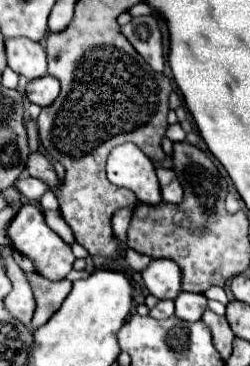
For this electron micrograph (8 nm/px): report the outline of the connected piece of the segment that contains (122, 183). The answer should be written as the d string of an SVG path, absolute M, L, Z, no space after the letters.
M135 143L119 145L109 153L107 179L117 187L131 189L141 203L157 205L163 201L153 161Z

